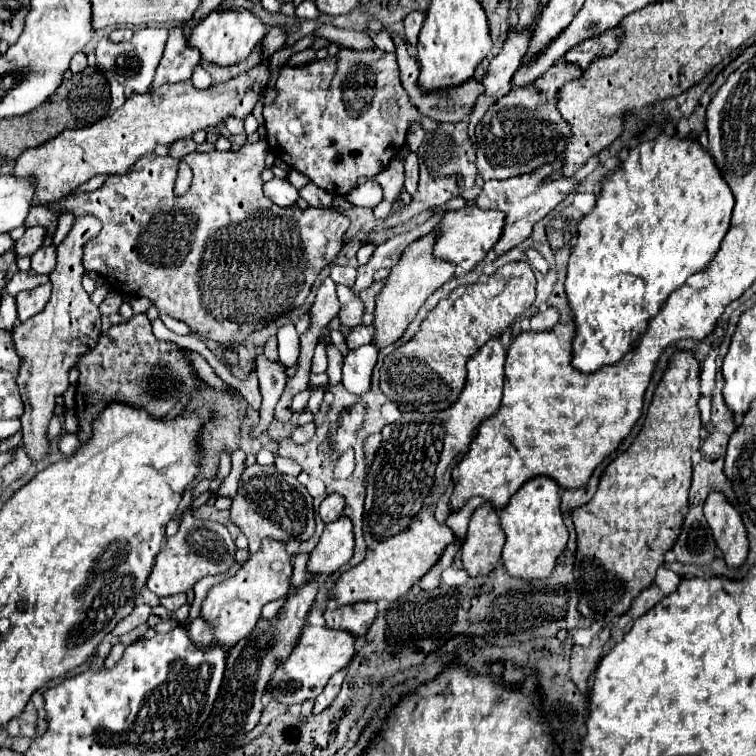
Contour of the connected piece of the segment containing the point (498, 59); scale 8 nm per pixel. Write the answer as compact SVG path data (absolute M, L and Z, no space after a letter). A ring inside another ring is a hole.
M509 32L501 52L491 60L489 70L483 78L485 92L479 96L479 100L473 108L473 114L471 114L471 122L469 122L471 138L473 138L473 130L479 122L479 118L483 118L487 108L493 106L503 94L507 94L511 90L511 78L517 72L517 68L521 66L521 58L523 58L523 52L527 52L529 40L531 38L527 38L527 32Z

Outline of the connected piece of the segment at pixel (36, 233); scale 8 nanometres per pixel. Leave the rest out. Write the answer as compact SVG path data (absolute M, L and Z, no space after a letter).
M41 226L27 228L27 232L15 242L13 252L17 252L17 258L31 256L37 248L41 248L43 240L45 240L45 228L41 228Z

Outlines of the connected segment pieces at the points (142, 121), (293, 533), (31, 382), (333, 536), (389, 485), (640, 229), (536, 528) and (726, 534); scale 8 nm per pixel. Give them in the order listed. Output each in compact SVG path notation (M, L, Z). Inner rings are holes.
M269 62L257 64L237 78L231 78L229 82L213 84L205 90L197 90L191 80L187 80L177 84L163 84L161 88L151 88L145 94L133 94L121 108L117 108L111 116L95 122L93 126L63 130L53 140L35 148L27 148L17 158L13 174L23 178L37 178L33 206L57 202L97 174L127 174L131 164L135 164L135 160L139 160L147 152L153 152L157 144L171 146L173 142L189 138L199 130L209 130L225 124L229 116L247 118L259 102L267 80Z
M249 466L239 480L239 492L231 504L231 520L241 528L249 540L249 554L261 548L261 540L271 538L279 542L309 540L315 532L313 498L307 488L293 476L281 474L275 466Z
M79 216L75 220L67 238L57 246L57 266L49 276L53 284L49 304L43 312L13 328L13 340L19 356L23 358L17 378L21 400L25 404L25 412L21 416L23 450L33 462L41 462L49 454L47 426L53 416L55 398L69 386L69 370L77 366L79 358L97 344L101 334L101 312L97 306L93 306L89 294L81 286L85 274L85 268L81 264L83 244L97 236L99 230L101 222L95 216Z
M343 514L337 522L325 526L319 544L311 550L307 562L307 580L319 576L329 576L347 564L353 556L353 524Z
M495 336L489 340L489 344L479 348L475 356L467 360L465 388L455 400L455 404L451 404L451 408L445 408L443 412L429 412L429 414L405 412L397 422L387 424L383 428L381 432L383 440L379 452L371 464L371 472L367 474L367 498L365 498L365 514L363 514L363 536L367 542L367 556L359 566L347 570L337 580L331 596L339 602L339 606L355 604L355 602L397 600L399 596L409 592L413 584L433 568L433 564L439 560L443 550L455 540L451 528L435 520L433 510L441 494L447 490L447 484L451 482L451 470L467 452L477 426L493 412L497 412L501 404L503 364L505 364L505 346L503 340Z
M661 132L655 140L643 140L635 148L631 148L629 150L629 158L623 160L621 166L623 166L621 172L613 174L607 182L603 182L603 188L599 192L597 206L593 208L593 212L587 214L579 222L579 238L577 238L575 248L571 250L571 256L569 256L569 268L567 268L567 280L565 280L565 294L567 294L569 306L571 306L571 312L573 312L573 322L575 322L575 334L573 334L573 342L571 342L571 346L573 346L571 364L573 364L575 370L579 370L583 374L591 374L591 372L599 370L605 364L617 364L639 342L639 336L643 336L643 332L647 330L649 320L659 314L659 310L663 308L667 296L673 290L681 288L691 274L707 268L707 264L717 254L723 236L729 230L729 218L731 218L733 204L735 204L731 188L727 186L727 182L723 180L721 172L717 170L715 160L703 150L703 146L699 142L695 142L689 136L687 138L679 138L675 132L673 134Z
M539 476L523 484L523 488L511 496L507 508L499 512L499 524L507 538L501 560L509 576L521 580L541 580L553 572L557 556L567 546L567 528L559 510L559 494L561 488L555 480Z
M711 492L705 502L705 520L713 530L713 538L729 568L739 568L747 560L749 540L739 512L725 500L721 492Z

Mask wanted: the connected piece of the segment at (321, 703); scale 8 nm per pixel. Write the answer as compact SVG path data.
M339 670L329 682L327 682L327 688L323 690L323 694L319 696L319 698L315 698L315 706L313 706L313 714L319 714L319 712L323 712L333 700L335 700L335 696L339 694L339 688L341 688L341 682L343 682L343 678L345 678L345 670Z

